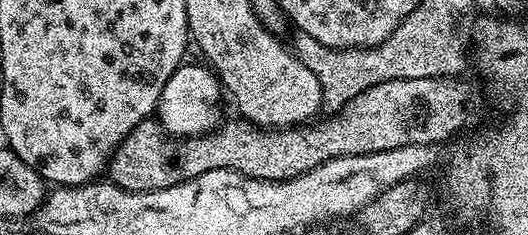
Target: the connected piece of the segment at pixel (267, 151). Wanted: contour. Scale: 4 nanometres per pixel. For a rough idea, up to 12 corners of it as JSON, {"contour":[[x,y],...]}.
{"contour":[[458,75],[395,79],[304,127],[139,123],[107,177],[132,193],[203,171],[286,181],[332,157],[440,146],[485,101]]}

